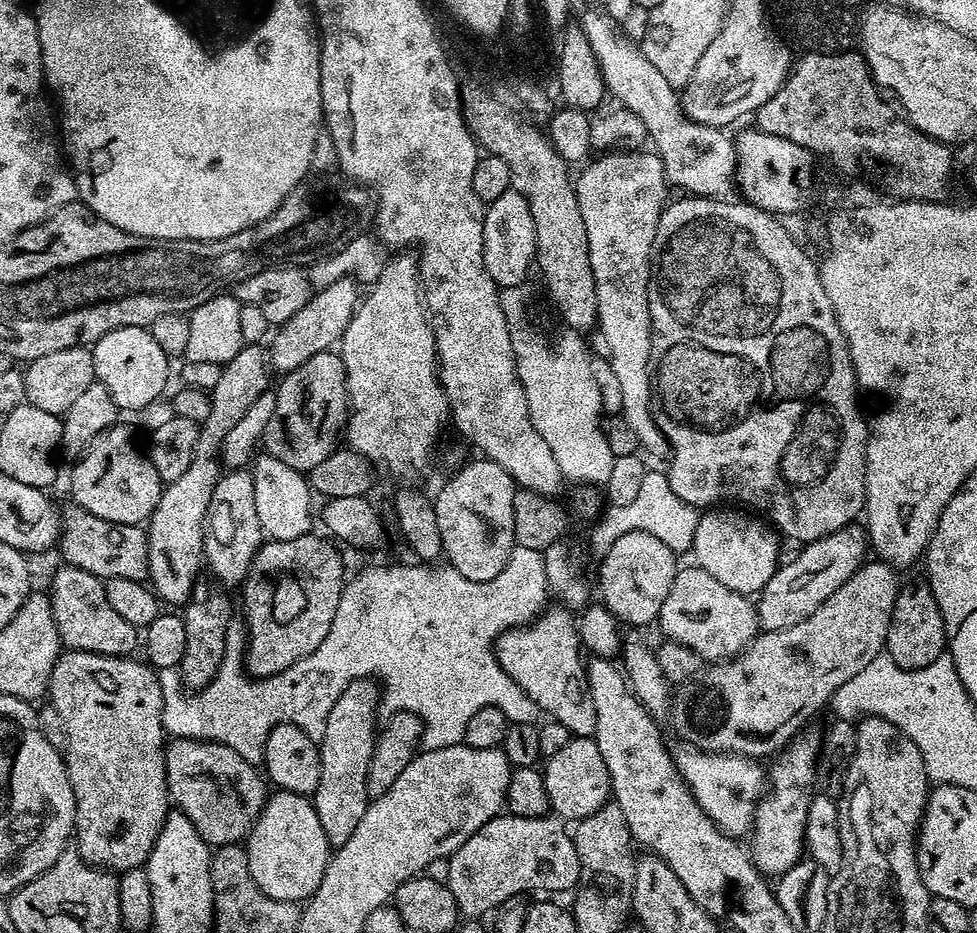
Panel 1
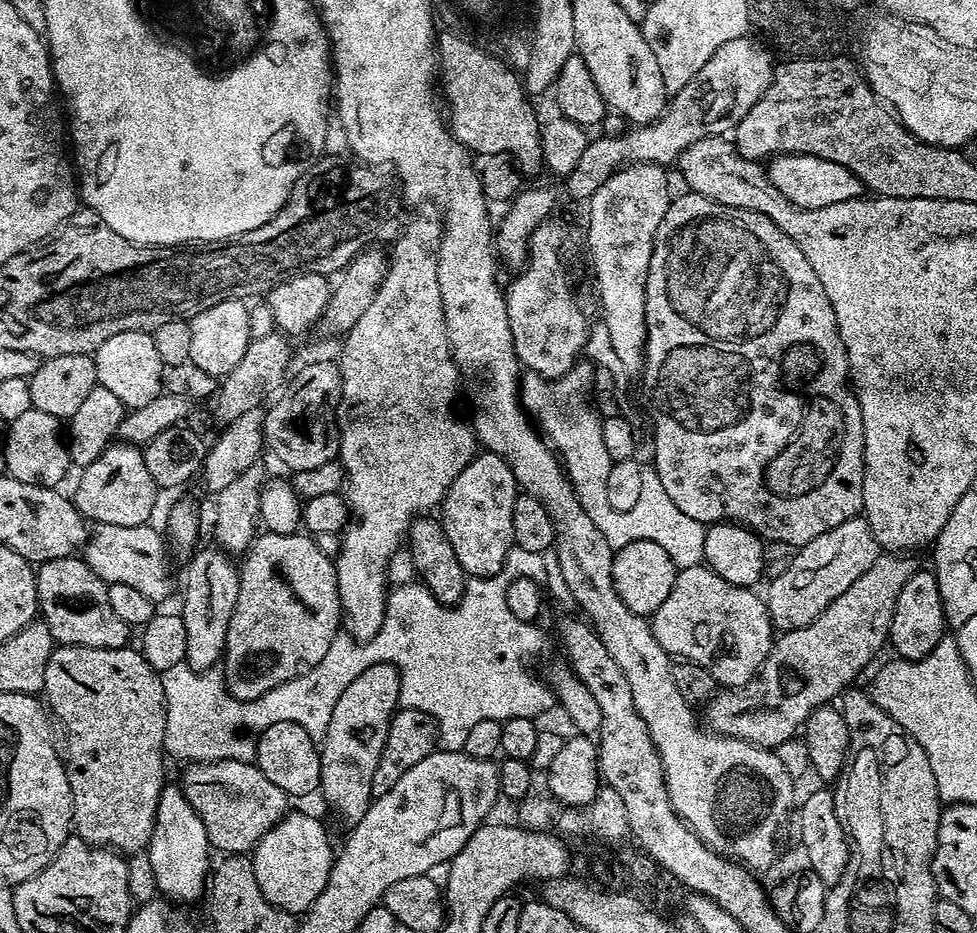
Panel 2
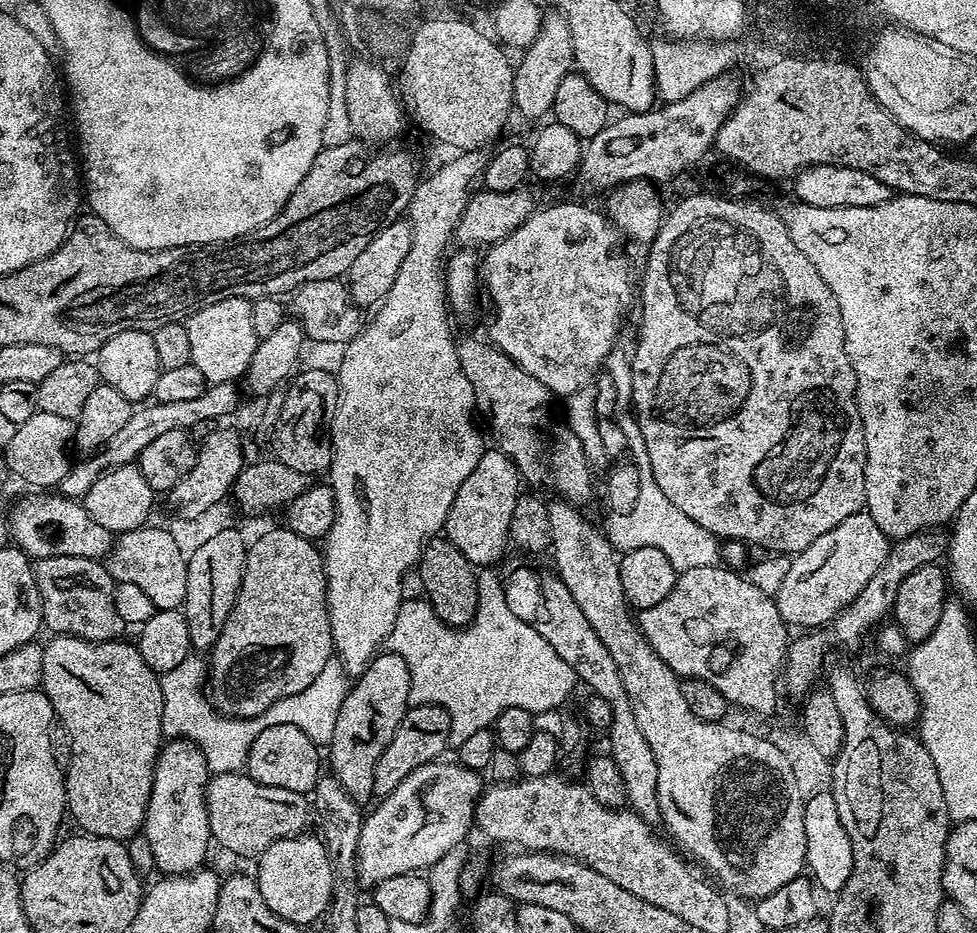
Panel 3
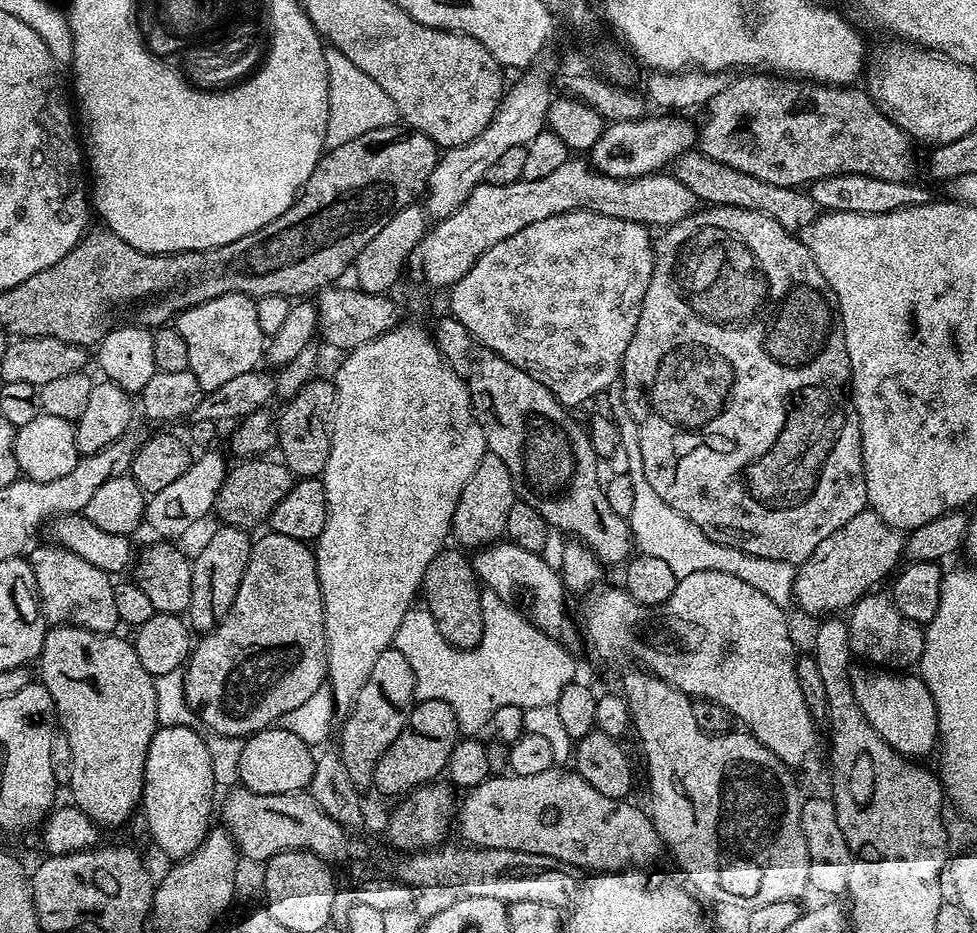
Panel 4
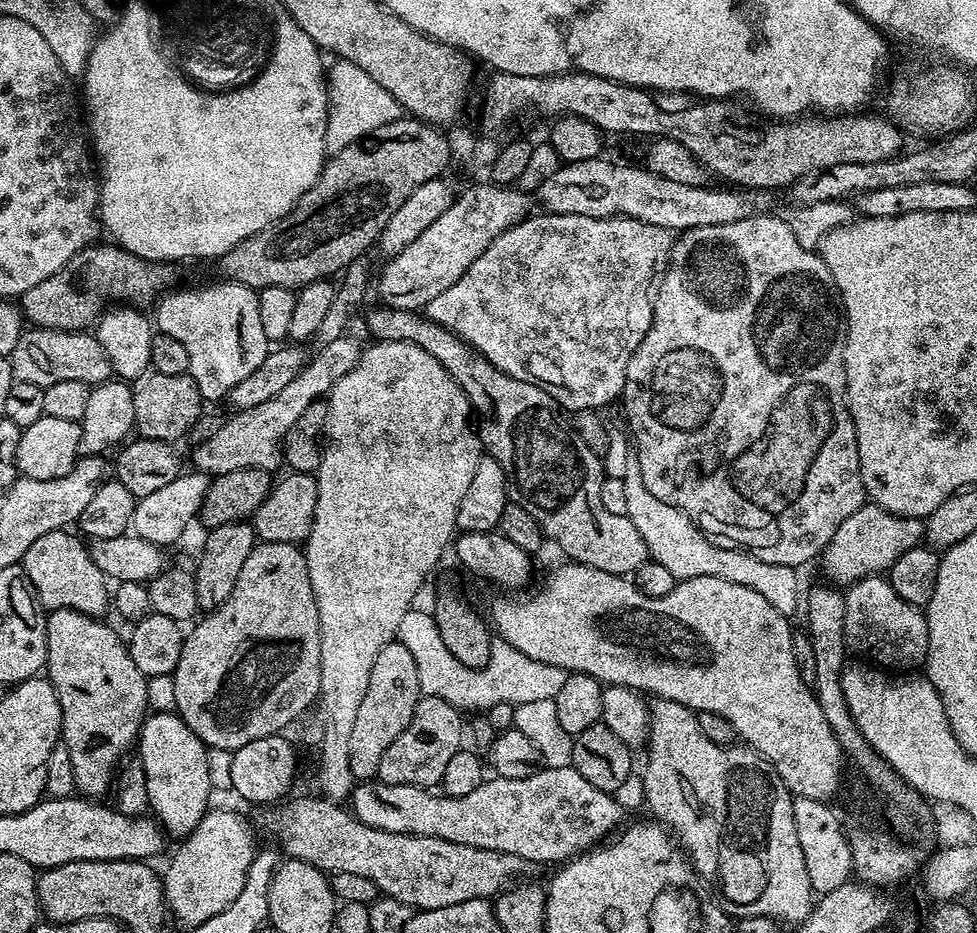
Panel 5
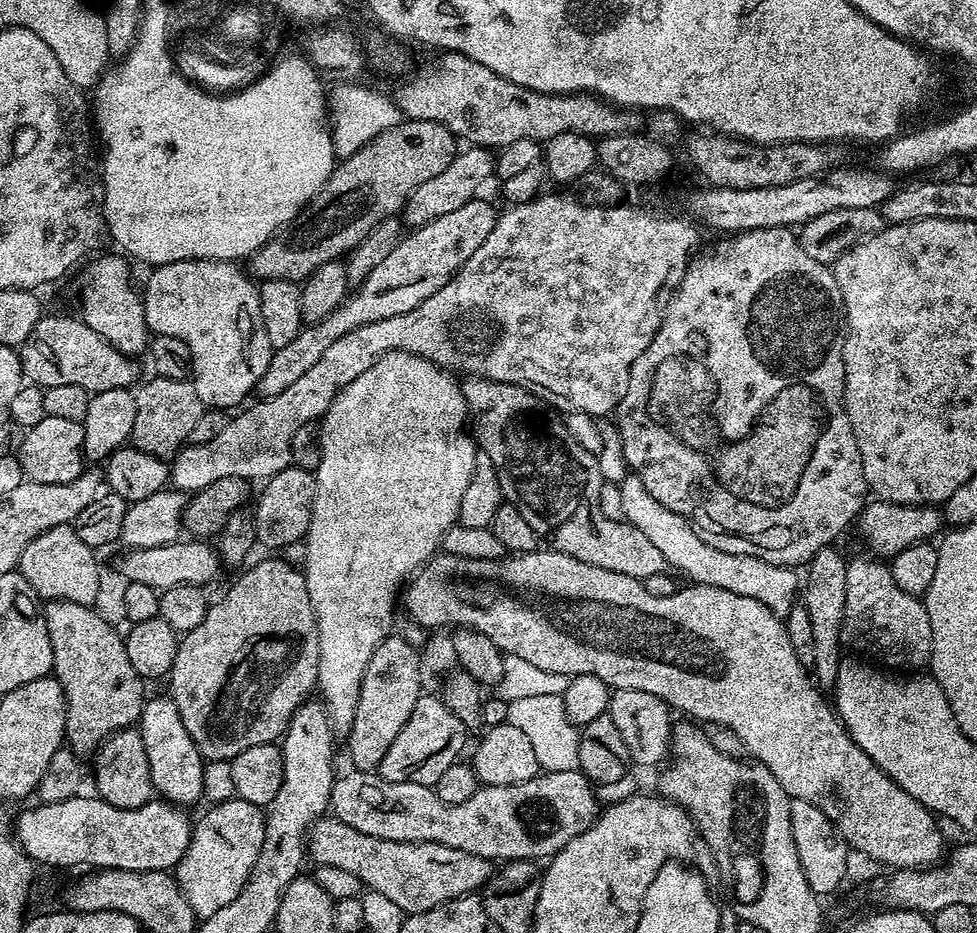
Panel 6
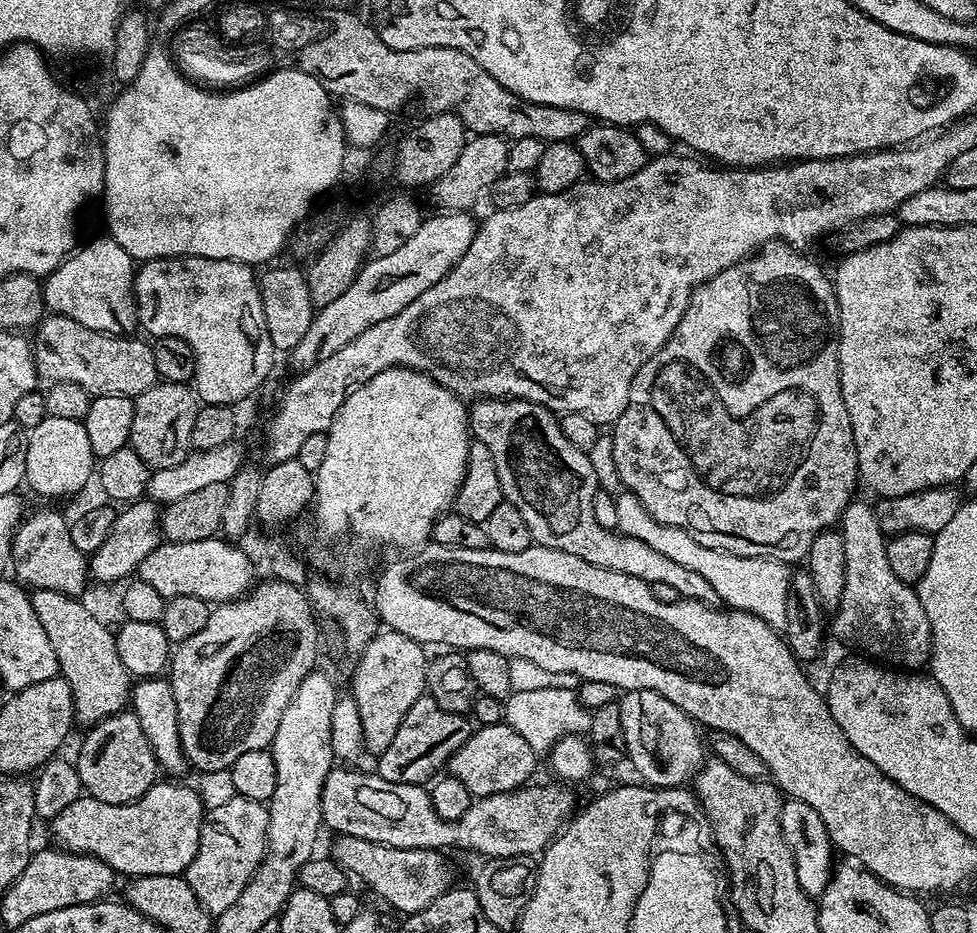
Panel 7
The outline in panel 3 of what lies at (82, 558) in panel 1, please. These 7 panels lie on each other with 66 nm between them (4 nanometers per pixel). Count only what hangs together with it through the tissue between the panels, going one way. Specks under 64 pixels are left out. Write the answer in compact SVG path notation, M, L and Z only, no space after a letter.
M152 527L119 533L113 539L112 550L106 557L107 570L116 584L130 582L133 586L139 586L150 597L150 602L154 602L157 610L180 608L186 598L188 561L182 550L178 550L167 527Z

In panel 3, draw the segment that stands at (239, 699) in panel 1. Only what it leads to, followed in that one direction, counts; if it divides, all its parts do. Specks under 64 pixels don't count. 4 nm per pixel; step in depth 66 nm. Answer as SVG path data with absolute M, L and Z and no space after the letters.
M189 654L182 663L174 666L174 670L165 672L160 676L160 685L162 686L162 730L165 737L188 740L194 746L198 746L198 750L206 758L209 773L245 771L250 746L254 746L254 738L258 738L258 734L262 734L262 730L266 730L266 726L282 726L283 724L298 726L298 730L303 730L306 733L306 738L313 740L317 746L322 746L320 730L314 728L314 702L322 694L302 690L298 694L282 698L277 704L270 706L270 710L266 710L261 716L249 716L247 718L223 716L221 712L216 711L211 699L206 695L206 664L205 661L203 664L196 656L199 655Z

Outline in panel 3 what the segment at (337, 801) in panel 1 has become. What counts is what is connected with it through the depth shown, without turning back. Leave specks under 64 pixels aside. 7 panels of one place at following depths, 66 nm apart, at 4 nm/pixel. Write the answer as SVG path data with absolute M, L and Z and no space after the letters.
M384 650L372 657L366 670L361 676L355 677L354 683L344 696L334 722L332 740L326 746L326 760L327 763L328 760L332 763L331 775L336 776L338 782L342 782L342 790L346 790L346 794L350 794L350 798L361 806L367 805L367 800L373 799L374 766L378 766L378 758L382 758L382 750L390 746L390 738L394 738L402 718L408 712L411 694L410 666L406 666L406 658L391 650Z

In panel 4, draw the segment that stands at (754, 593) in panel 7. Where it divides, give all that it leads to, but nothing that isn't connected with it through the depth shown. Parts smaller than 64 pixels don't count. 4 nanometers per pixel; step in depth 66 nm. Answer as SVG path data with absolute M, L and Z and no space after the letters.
M628 442L623 445L622 450L628 459L627 476L634 486L634 508L627 516L627 522L632 530L635 547L643 555L662 558L662 562L667 562L670 570L674 570L678 578L689 576L698 570L718 570L742 578L742 582L754 586L754 590L762 590L762 594L766 594L770 602L774 602L782 609L787 609L793 603L792 591L796 581L797 565L782 562L778 558L752 556L740 548L731 548L714 542L701 528L694 526L694 522L678 514L674 506L666 506L666 502L658 498L657 492L650 487L650 482L646 482L646 474L642 470L642 446Z

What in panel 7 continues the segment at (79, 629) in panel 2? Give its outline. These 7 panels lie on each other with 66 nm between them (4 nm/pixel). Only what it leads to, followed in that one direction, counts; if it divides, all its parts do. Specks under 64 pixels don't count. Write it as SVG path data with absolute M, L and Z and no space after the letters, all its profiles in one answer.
M36 512L21 519L12 539L11 571L29 589L54 590L80 598L90 584L89 557L70 539L71 523L60 512Z

